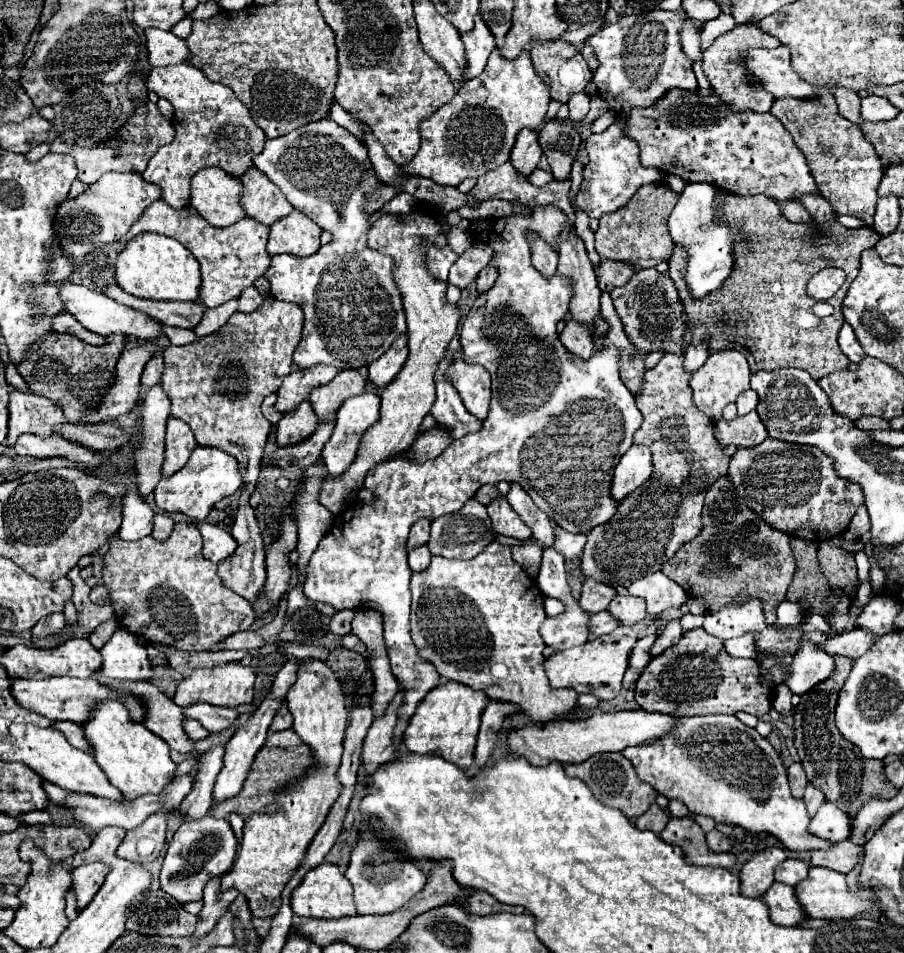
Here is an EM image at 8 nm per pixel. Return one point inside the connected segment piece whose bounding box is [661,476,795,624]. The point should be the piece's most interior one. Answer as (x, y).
(736, 553)

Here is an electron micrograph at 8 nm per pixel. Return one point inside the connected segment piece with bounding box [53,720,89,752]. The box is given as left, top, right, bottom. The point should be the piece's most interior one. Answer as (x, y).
(71, 731)

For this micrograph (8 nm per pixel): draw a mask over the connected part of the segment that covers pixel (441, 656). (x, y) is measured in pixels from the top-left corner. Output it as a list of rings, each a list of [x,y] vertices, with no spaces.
[[[491,542],[481,554],[471,560],[433,556],[429,568],[411,576],[411,638],[421,658],[435,664],[437,672],[447,680],[461,682],[473,690],[485,690],[493,700],[511,700],[525,708],[535,722],[565,716],[577,708],[577,692],[569,688],[551,688],[543,668],[545,642],[539,634],[545,620],[543,596],[535,580],[525,574],[521,564],[513,560],[511,546]]]

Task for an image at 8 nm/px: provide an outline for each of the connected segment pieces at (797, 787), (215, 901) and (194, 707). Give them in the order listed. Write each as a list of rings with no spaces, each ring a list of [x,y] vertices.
[[[795,762],[795,764],[789,766],[787,774],[789,774],[789,784],[791,784],[793,796],[795,798],[801,798],[803,796],[803,790],[805,790],[805,784],[807,784],[807,776],[805,776],[803,766],[799,762]]]
[[[221,876],[209,880],[209,884],[205,886],[205,896],[203,896],[203,910],[199,912],[201,916],[201,924],[197,926],[195,936],[203,936],[205,932],[209,932],[209,928],[213,928],[213,924],[227,912],[229,904],[237,898],[237,890],[229,888],[229,890],[221,890]]]
[[[193,702],[183,708],[183,714],[185,718],[201,722],[201,726],[205,726],[209,732],[221,732],[229,728],[237,718],[237,712],[233,712],[231,708],[213,706],[207,702]]]

